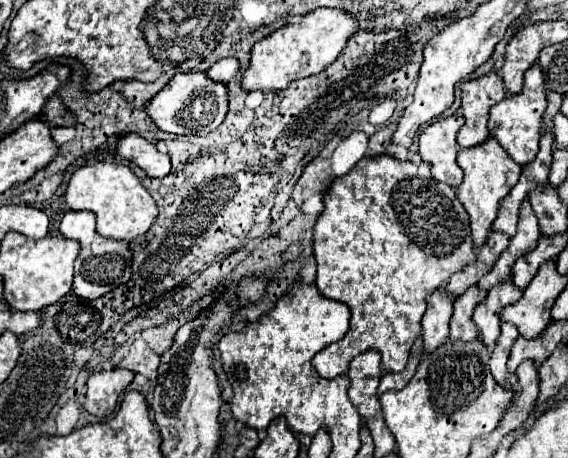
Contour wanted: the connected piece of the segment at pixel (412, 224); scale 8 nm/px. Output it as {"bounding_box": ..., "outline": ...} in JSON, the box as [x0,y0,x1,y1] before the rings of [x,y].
{"bounding_box":[312,155,476,379],"outline":[[[378,155],[378,157],[362,157],[354,169],[342,177],[336,177],[332,179],[332,183],[328,185],[328,191],[324,193],[324,211],[320,213],[320,217],[316,219],[316,225],[314,225],[314,257],[316,257],[316,263],[318,263],[318,273],[316,273],[316,287],[318,291],[328,297],[328,299],[334,299],[334,301],[342,301],[350,307],[352,311],[352,319],[350,319],[350,329],[348,333],[342,337],[340,345],[342,349],[322,349],[312,365],[316,367],[316,373],[324,379],[334,379],[338,375],[344,375],[348,371],[348,365],[350,361],[354,359],[354,355],[360,355],[368,349],[376,349],[380,351],[382,355],[382,371],[384,373],[390,373],[390,371],[402,371],[408,363],[408,357],[410,357],[410,347],[414,343],[414,337],[420,335],[420,319],[426,311],[426,295],[432,293],[434,289],[442,287],[448,283],[450,275],[460,271],[462,267],[470,265],[476,261],[476,255],[474,255],[474,245],[472,245],[472,235],[470,235],[470,227],[468,227],[468,213],[466,209],[462,207],[462,203],[458,201],[456,197],[456,191],[442,183],[442,181],[436,181],[432,175],[430,175],[430,165],[428,163],[412,163],[412,161],[398,161],[390,155]]]}

